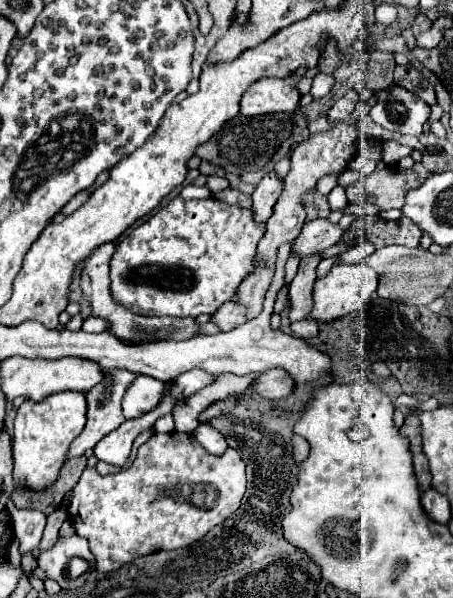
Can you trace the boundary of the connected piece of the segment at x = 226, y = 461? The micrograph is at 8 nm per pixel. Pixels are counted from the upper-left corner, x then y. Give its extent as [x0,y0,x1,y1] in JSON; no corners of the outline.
[67,432,245,572]

